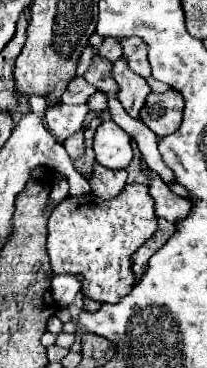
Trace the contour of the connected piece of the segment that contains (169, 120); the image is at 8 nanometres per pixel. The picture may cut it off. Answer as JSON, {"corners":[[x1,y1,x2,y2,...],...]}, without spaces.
{"corners":[[167,90,163,94,149,94,145,106,141,108,141,122,149,126,159,138,173,134,181,124,183,98,177,90]]}

